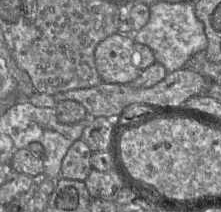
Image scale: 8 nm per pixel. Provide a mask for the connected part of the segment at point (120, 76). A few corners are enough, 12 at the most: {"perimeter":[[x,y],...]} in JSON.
{"perimeter":[[131,34],[97,45],[95,66],[104,83],[129,84],[142,70],[132,64]]}

